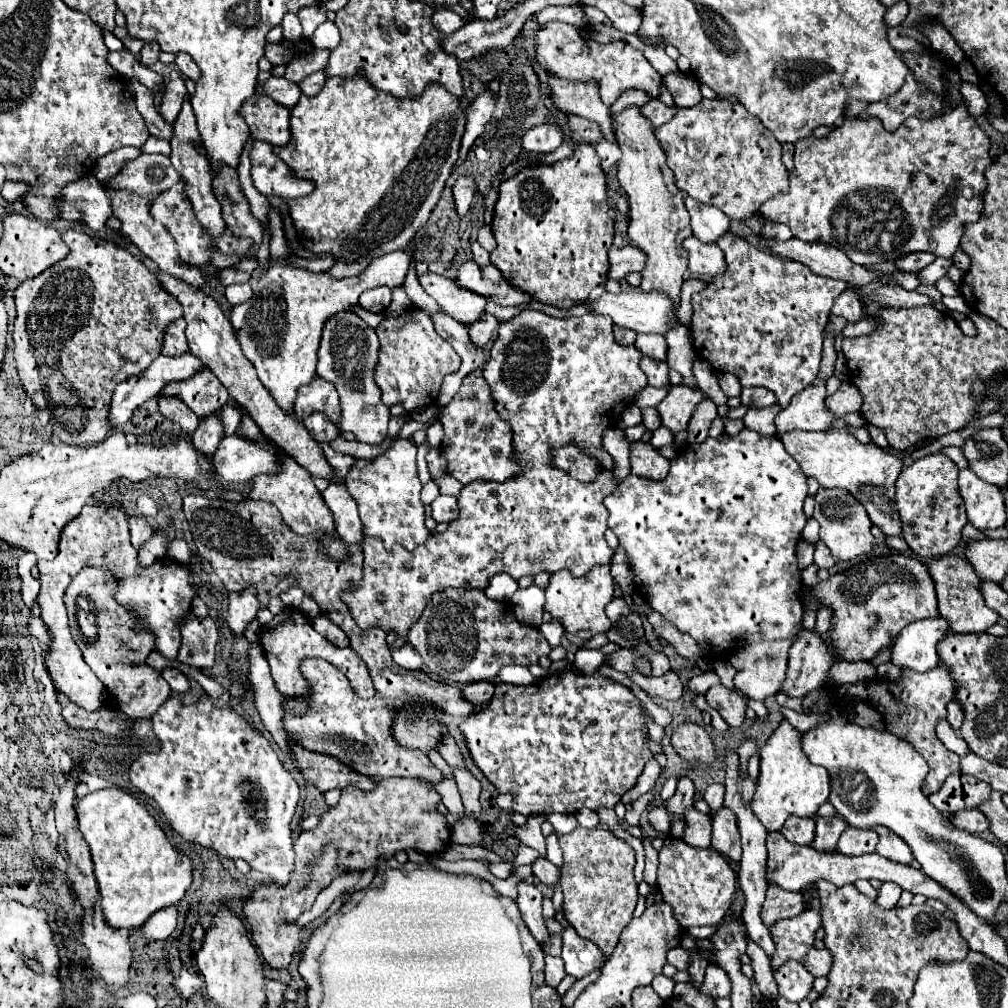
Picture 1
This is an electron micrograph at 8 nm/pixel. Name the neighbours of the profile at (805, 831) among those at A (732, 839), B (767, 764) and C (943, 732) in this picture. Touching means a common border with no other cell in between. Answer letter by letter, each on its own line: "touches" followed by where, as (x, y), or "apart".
A: apart
B: touches (797, 816)
C: apart

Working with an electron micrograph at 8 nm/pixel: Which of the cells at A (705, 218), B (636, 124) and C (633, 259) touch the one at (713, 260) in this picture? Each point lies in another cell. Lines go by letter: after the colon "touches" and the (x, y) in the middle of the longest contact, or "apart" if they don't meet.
A: touches (703, 241)
B: touches (686, 250)
C: apart

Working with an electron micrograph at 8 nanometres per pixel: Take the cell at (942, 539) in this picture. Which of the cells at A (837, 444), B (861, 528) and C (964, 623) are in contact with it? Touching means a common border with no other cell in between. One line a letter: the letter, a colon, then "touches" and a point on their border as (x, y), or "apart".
A: touches (895, 500)
B: apart
C: touches (941, 555)

